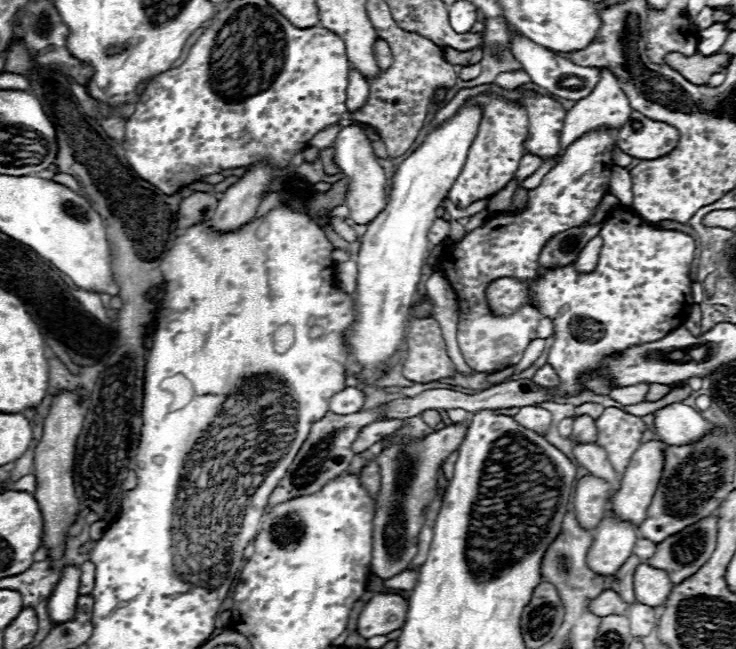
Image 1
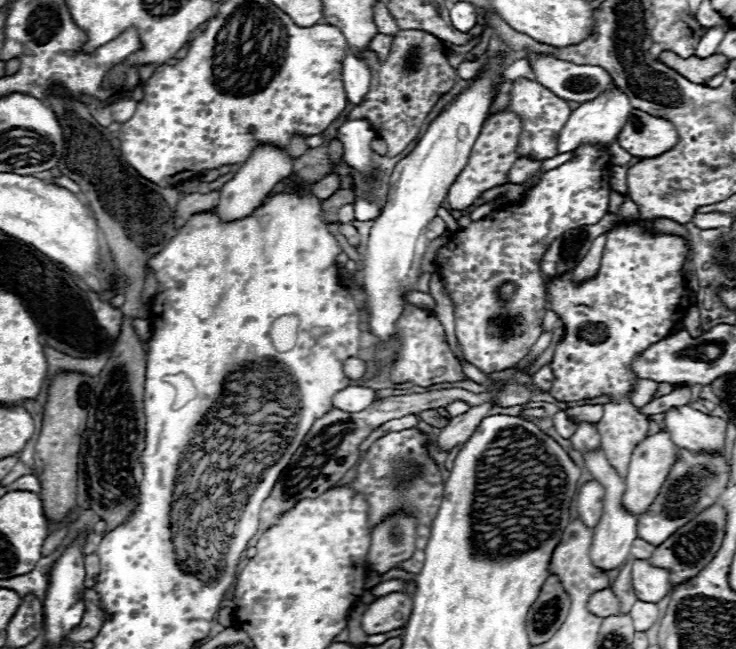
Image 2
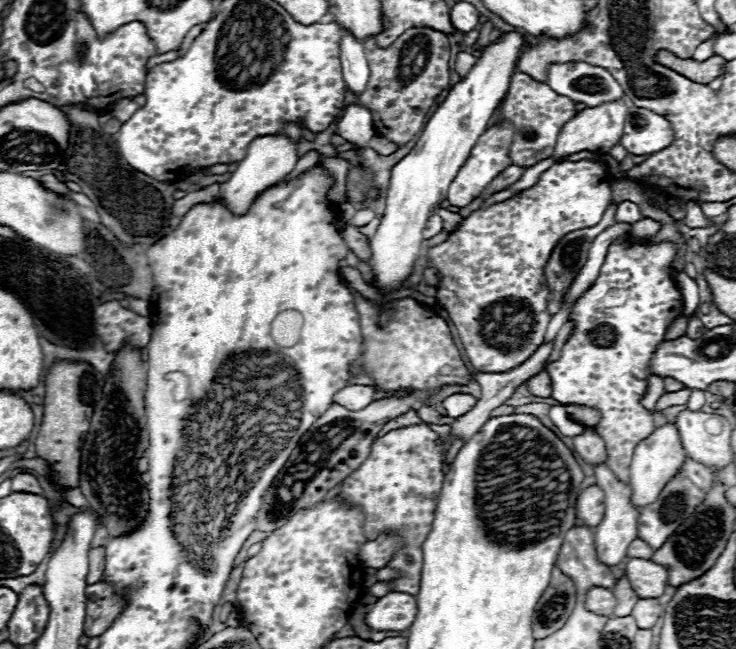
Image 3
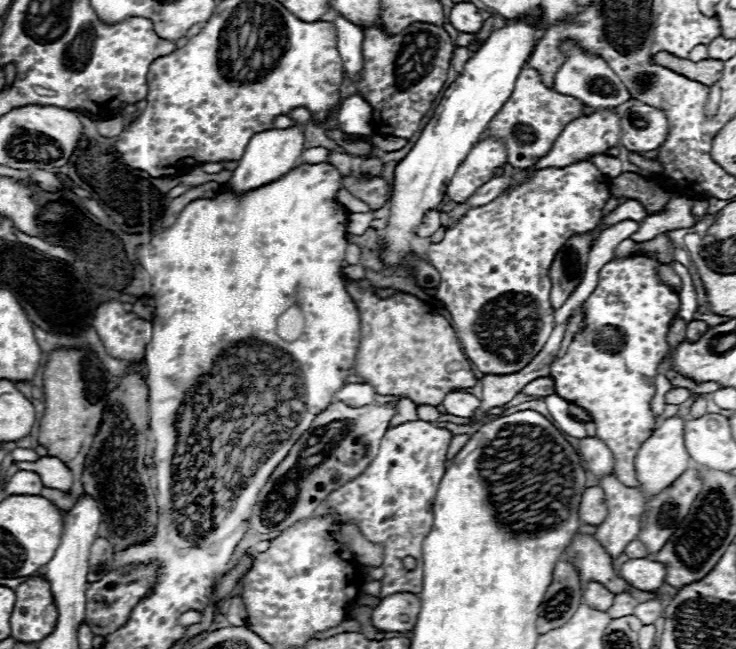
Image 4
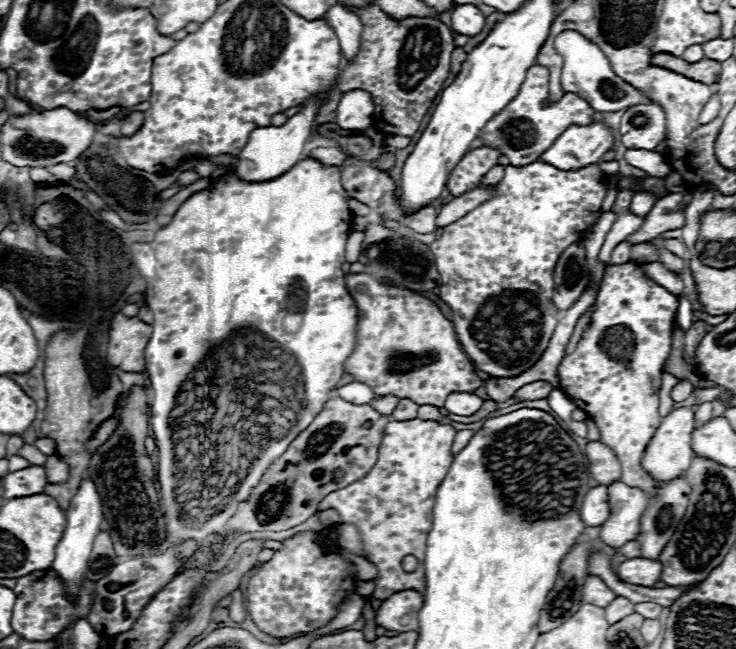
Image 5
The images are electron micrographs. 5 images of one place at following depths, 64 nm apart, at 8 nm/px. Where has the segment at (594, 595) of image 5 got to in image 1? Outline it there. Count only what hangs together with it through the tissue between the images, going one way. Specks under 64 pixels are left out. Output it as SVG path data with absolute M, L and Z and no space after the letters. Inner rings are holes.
M604 590L602 594L598 594L590 604L588 604L590 612L604 618L608 614L626 614L626 610L630 608L614 590Z

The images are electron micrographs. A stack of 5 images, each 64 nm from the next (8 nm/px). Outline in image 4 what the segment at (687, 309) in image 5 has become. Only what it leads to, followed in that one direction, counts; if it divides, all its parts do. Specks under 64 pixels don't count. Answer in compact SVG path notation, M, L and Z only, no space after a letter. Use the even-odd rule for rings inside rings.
M670 262L672 270L676 270L676 274L680 274L682 278L682 290L680 290L680 310L678 310L678 318L682 318L686 324L694 320L694 312L696 312L696 292L692 288L692 280L688 274L688 268L680 262Z

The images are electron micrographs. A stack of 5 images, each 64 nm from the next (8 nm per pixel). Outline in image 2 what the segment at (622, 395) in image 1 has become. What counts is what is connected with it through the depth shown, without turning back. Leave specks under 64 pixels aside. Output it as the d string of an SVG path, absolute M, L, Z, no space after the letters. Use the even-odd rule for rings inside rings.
M640 380L630 400L632 400L634 406L640 406L640 408L642 408L642 406L646 406L648 402L654 400L656 390L658 390L658 382L654 382L654 380Z

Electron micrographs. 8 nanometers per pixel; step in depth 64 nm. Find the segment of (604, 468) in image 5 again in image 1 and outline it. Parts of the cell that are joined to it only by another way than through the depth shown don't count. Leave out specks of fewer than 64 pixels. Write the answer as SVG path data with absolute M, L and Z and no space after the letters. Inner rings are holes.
M580 416L574 418L574 430L572 430L572 440L592 444L596 442L596 424L590 416Z

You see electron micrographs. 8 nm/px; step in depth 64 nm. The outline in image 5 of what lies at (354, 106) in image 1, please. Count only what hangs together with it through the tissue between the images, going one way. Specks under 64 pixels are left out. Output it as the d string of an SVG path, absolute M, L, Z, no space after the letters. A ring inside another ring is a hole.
M338 2L330 6L330 10L326 12L324 18L334 28L346 60L352 60L360 46L360 30L362 30L360 18L350 8L346 8L344 4L338 4Z

